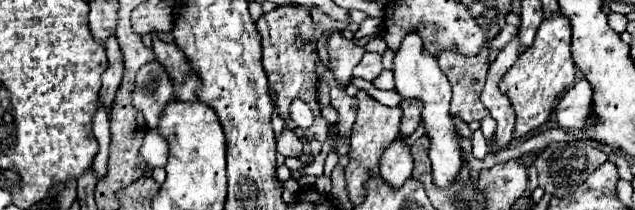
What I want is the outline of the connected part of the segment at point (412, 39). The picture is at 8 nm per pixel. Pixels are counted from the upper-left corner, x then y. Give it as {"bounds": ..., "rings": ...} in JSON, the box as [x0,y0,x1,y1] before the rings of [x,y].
{"bounds":[394,32,462,188],"rings":[[[410,32],[400,50],[396,52],[394,58],[394,78],[396,78],[396,90],[404,96],[404,98],[416,98],[424,104],[422,110],[422,126],[426,130],[426,136],[430,138],[430,152],[428,158],[432,162],[432,178],[434,184],[438,188],[450,188],[456,182],[456,176],[460,176],[460,168],[462,168],[462,146],[458,142],[458,128],[450,116],[450,98],[452,98],[452,90],[450,90],[450,82],[444,76],[444,72],[440,70],[438,62],[434,56],[430,56],[424,46],[422,40],[416,32]]]}

